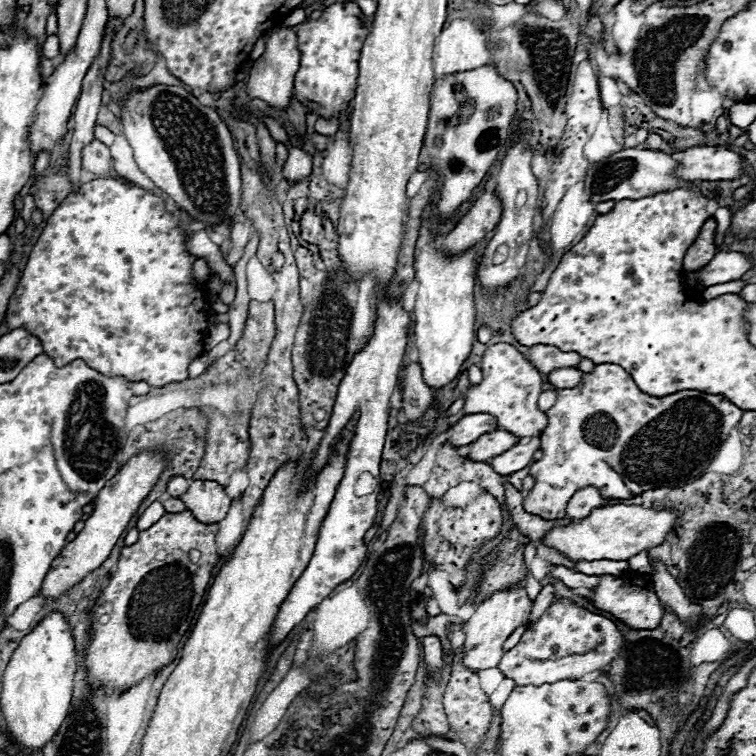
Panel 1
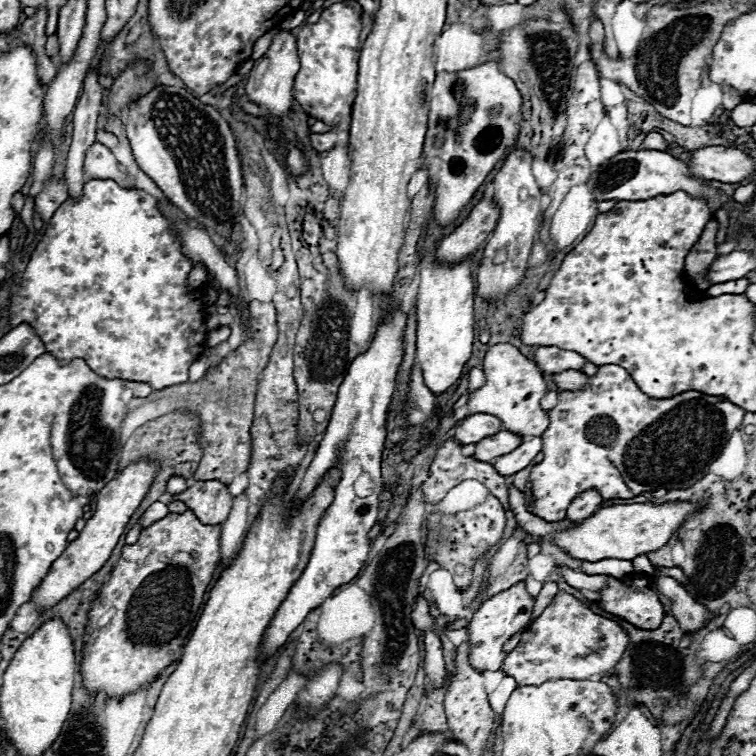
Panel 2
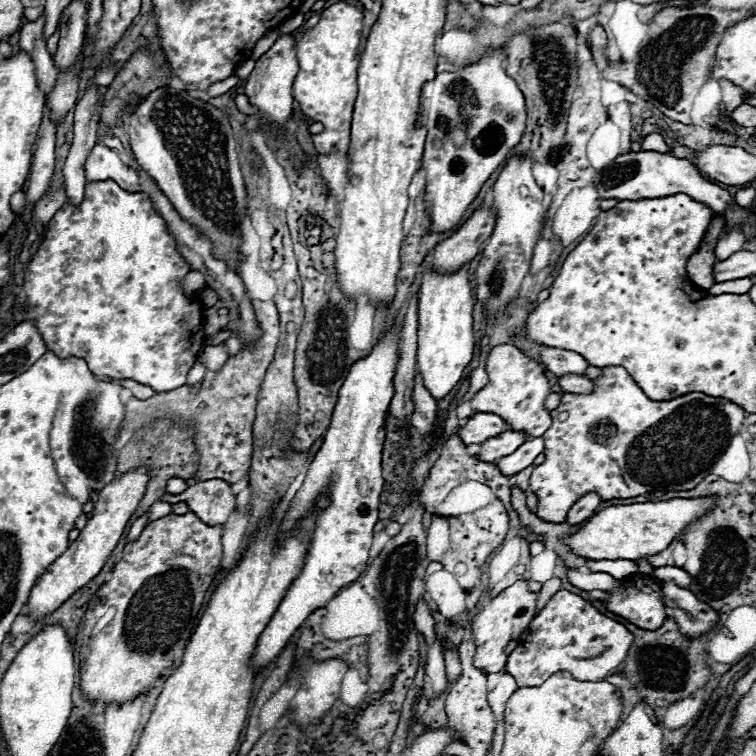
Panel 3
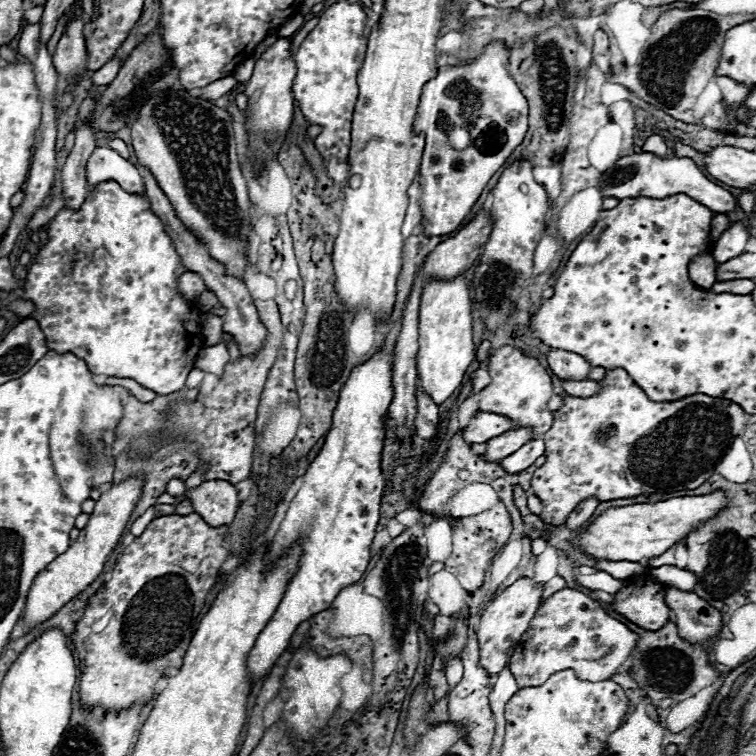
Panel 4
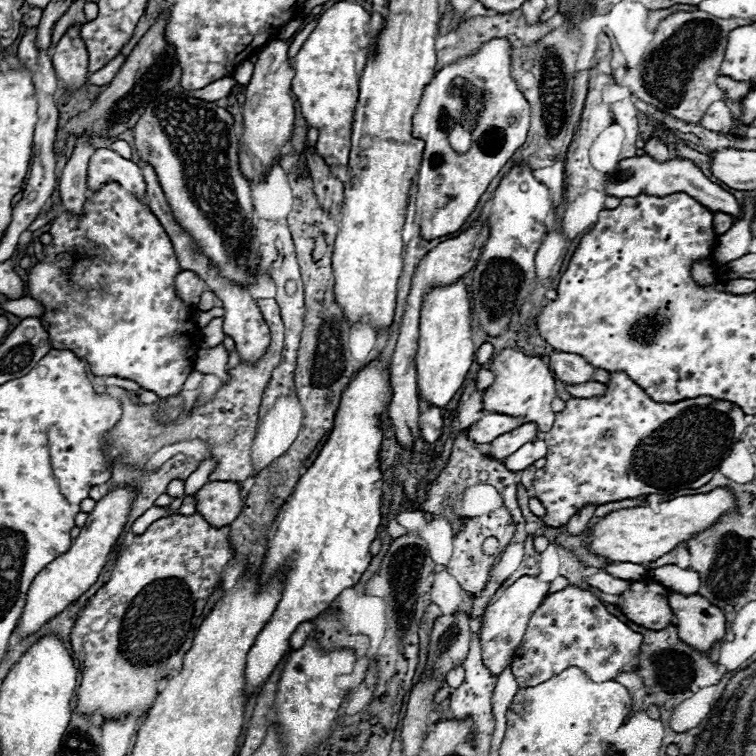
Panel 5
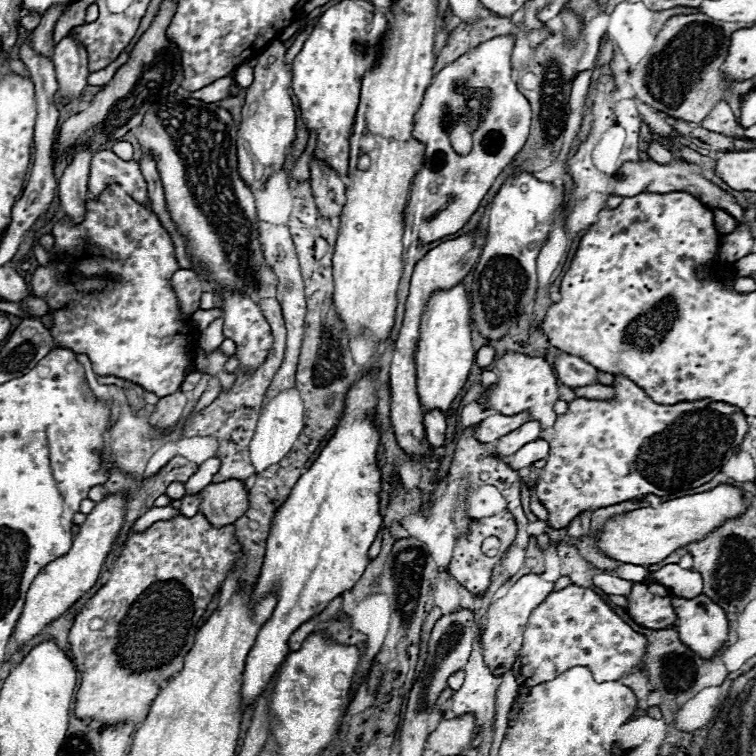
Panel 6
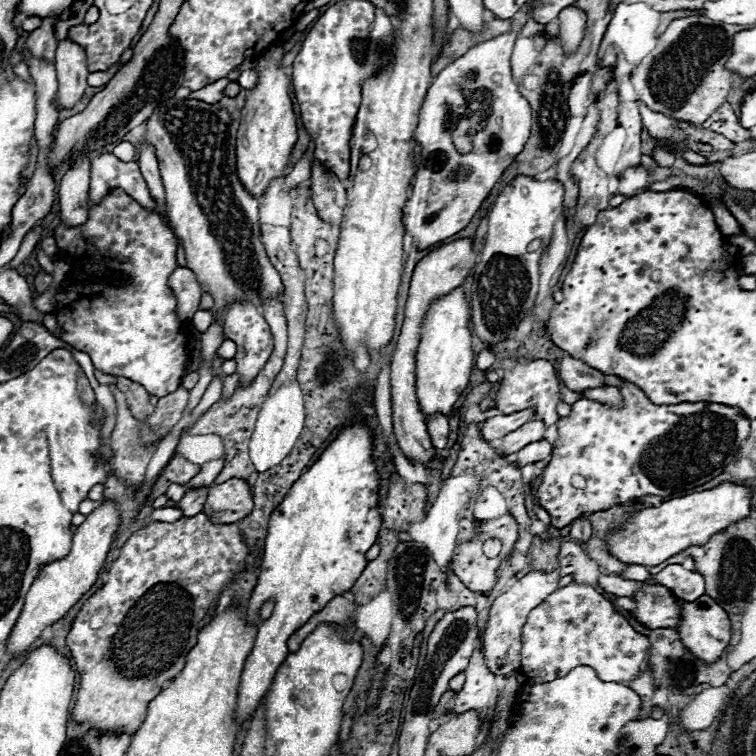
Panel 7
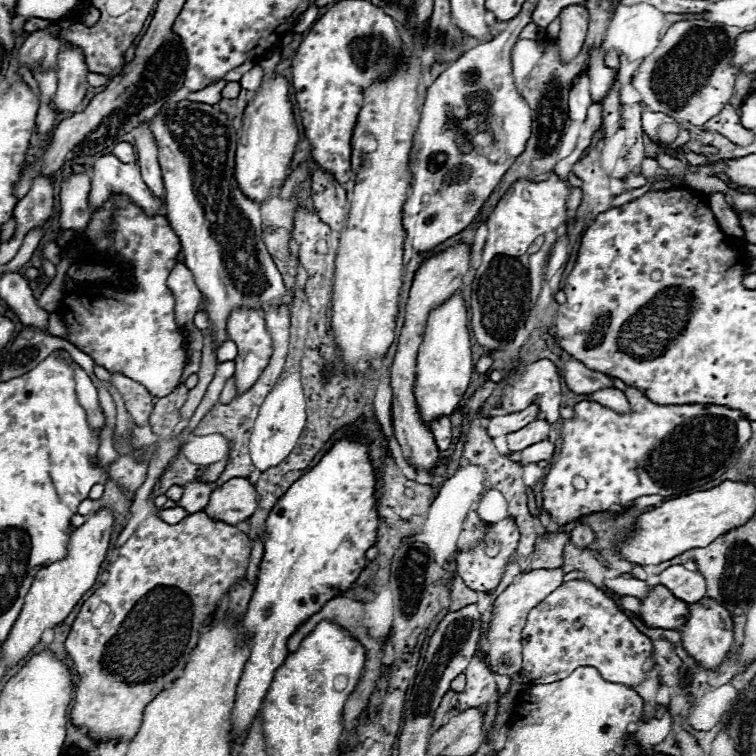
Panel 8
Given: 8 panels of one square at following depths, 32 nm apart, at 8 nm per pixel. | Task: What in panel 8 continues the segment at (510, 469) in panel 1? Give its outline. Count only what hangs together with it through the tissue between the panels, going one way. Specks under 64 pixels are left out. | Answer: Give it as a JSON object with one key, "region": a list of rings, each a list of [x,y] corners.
{"region":[[[542,440],[542,442],[530,444],[522,452],[518,452],[518,458],[520,458],[518,462],[524,466],[524,464],[530,464],[530,462],[552,460],[552,454],[554,454],[554,444],[548,442],[548,440]]]}

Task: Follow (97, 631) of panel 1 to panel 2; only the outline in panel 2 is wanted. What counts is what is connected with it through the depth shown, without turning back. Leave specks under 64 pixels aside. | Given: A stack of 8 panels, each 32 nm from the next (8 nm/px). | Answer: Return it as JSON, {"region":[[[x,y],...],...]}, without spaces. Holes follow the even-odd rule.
{"region":[[[186,510],[184,514],[166,514],[162,520],[144,528],[136,544],[122,548],[122,558],[112,572],[110,584],[106,584],[102,592],[98,592],[94,608],[90,612],[90,626],[94,634],[92,638],[88,634],[88,642],[82,650],[84,686],[90,692],[104,692],[110,698],[122,698],[142,684],[154,680],[172,662],[180,660],[182,646],[196,624],[204,592],[212,580],[214,568],[220,562],[218,534],[218,524],[202,524],[190,510]],[[108,612],[112,612],[110,622],[104,626],[96,626],[98,618],[106,616]]]}

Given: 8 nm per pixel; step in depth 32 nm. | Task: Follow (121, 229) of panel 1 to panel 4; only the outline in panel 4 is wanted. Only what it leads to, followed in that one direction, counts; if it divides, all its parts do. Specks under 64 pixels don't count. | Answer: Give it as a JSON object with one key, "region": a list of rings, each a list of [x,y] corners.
{"region":[[[110,180],[110,182],[100,182],[96,186],[88,186],[88,196],[78,210],[64,208],[54,216],[54,220],[48,226],[48,242],[40,248],[38,256],[30,264],[26,282],[22,286],[22,294],[18,298],[34,302],[36,310],[28,318],[34,318],[38,322],[40,330],[46,336],[46,344],[50,350],[54,350],[58,354],[70,352],[70,354],[86,360],[92,374],[104,374],[104,376],[114,376],[114,378],[132,378],[138,384],[154,390],[156,394],[172,394],[172,392],[184,388],[186,376],[194,368],[196,356],[198,356],[200,348],[204,346],[204,342],[202,342],[204,336],[202,336],[202,326],[200,326],[200,308],[198,308],[198,304],[188,304],[188,300],[184,300],[182,294],[178,292],[178,278],[184,272],[186,272],[186,268],[182,266],[182,260],[176,254],[174,242],[166,234],[162,220],[152,212],[148,198],[144,194],[130,194],[130,192],[122,190],[116,182]]]}

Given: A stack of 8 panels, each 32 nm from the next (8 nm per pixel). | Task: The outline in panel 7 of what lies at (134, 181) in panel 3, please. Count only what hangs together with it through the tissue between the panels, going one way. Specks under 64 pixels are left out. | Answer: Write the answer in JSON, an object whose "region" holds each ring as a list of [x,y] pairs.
{"region":[[[102,152],[92,158],[90,172],[90,202],[102,200],[110,188],[124,188],[138,204],[154,212],[154,200],[146,188],[146,182],[136,162],[122,162],[112,152]]]}

